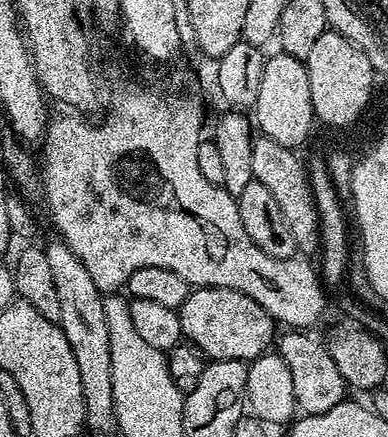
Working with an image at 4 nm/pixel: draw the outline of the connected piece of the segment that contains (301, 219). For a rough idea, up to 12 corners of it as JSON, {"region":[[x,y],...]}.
{"region":[[253,141],[254,181],[279,204],[302,255],[321,244],[308,165],[292,147]]}

